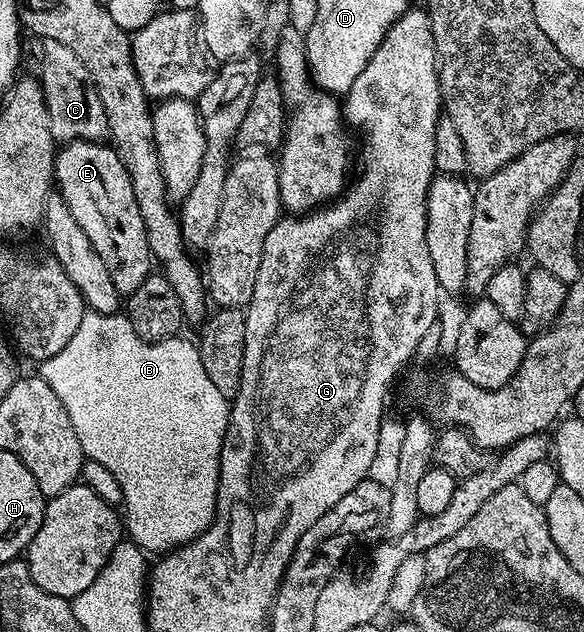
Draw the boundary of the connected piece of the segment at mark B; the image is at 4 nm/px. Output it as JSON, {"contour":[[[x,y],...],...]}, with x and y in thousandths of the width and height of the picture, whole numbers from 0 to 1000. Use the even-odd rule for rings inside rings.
{"contour":[[[149,492],[142,498],[142,511],[135,511],[135,524],[128,524],[128,530],[122,530],[122,543],[115,543],[115,549],[108,549],[108,555],[101,555],[101,562],[87,562],[87,568],[68,573],[67,593],[75,603],[84,608],[87,619],[94,619],[94,625],[101,625],[101,631],[108,638],[108,644],[115,650],[115,657],[122,663],[122,676],[128,676],[128,688],[135,688],[135,701],[142,707],[147,725],[154,731],[159,729],[166,736],[175,736],[190,753],[200,759],[200,767],[207,772],[207,786],[214,791],[214,812],[211,805],[211,837],[217,845],[219,854],[228,861],[236,862],[238,867],[247,869],[250,877],[281,878],[298,869],[308,869],[310,864],[320,861],[322,856],[330,856],[358,829],[365,824],[365,816],[372,812],[372,772],[375,771],[375,752],[378,750],[378,709],[382,707],[382,695],[385,693],[385,684],[392,674],[392,649],[396,646],[394,630],[382,625],[382,619],[375,619],[375,612],[368,612],[368,606],[361,606],[361,600],[354,595],[354,587],[348,581],[348,568],[344,566],[342,551],[336,544],[330,546],[324,540],[315,540],[315,532],[305,530],[300,533],[288,533],[284,540],[248,540],[231,524],[231,517],[221,509],[219,500],[209,498],[205,494],[199,495],[161,495]]]}

